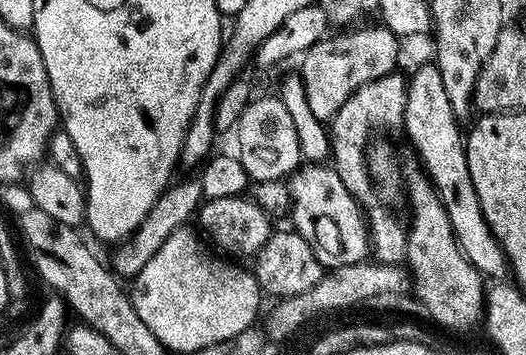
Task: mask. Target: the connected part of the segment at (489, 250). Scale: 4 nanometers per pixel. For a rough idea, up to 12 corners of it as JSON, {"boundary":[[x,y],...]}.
{"boundary":[[433,62],[408,77],[402,133],[484,279],[509,274],[465,134]]}

